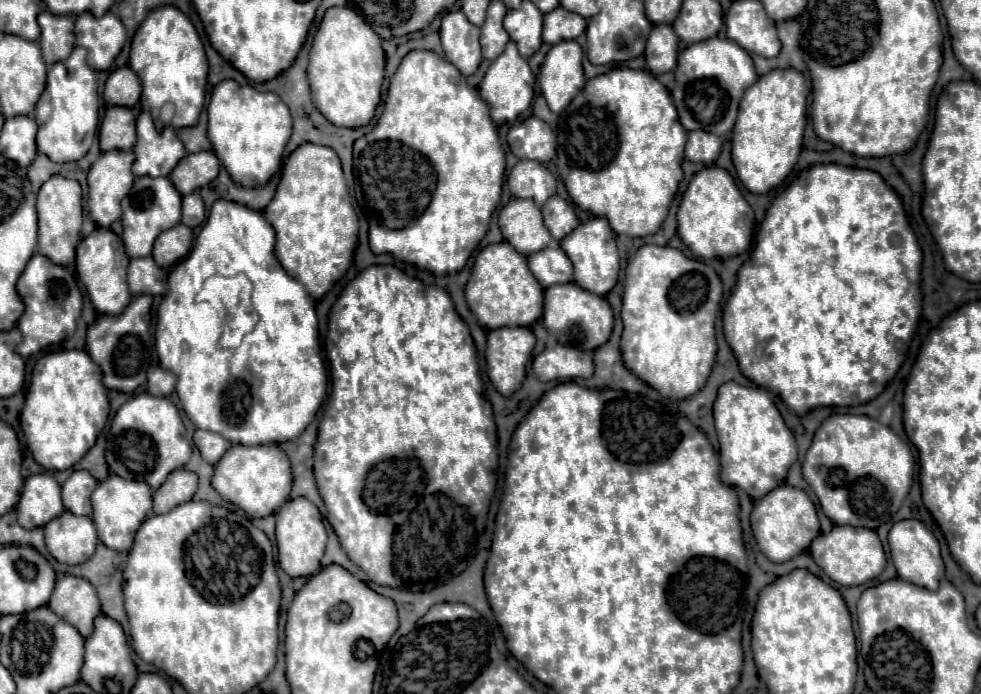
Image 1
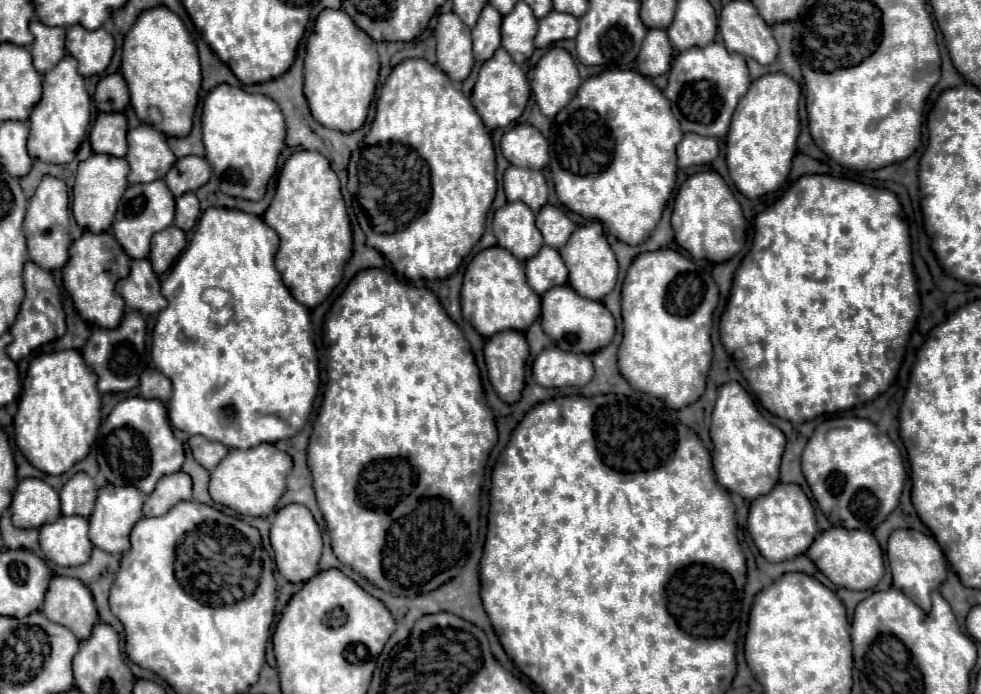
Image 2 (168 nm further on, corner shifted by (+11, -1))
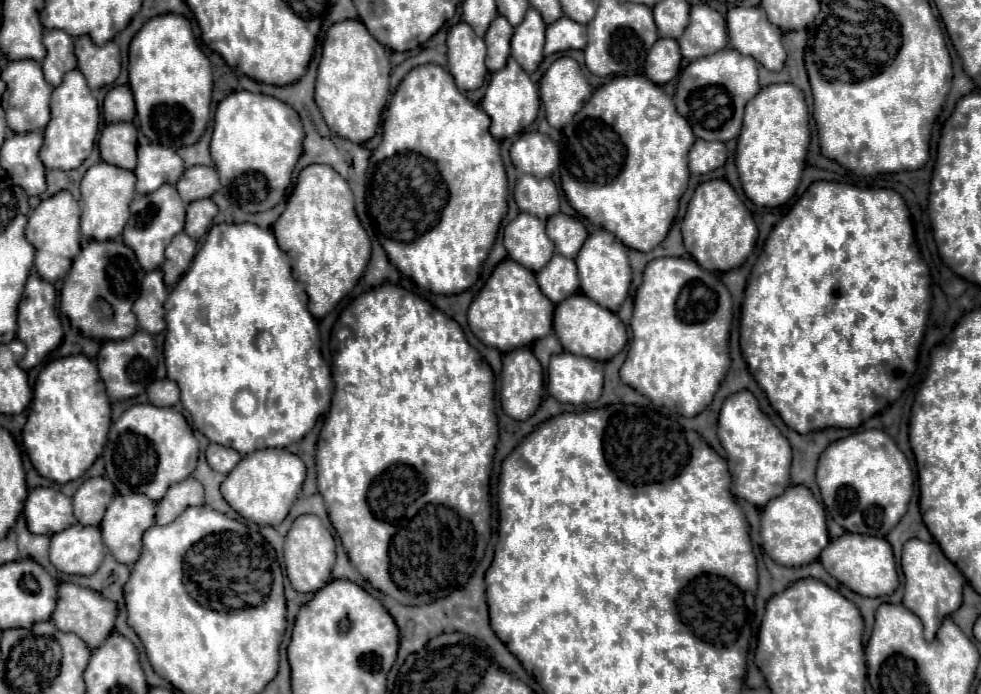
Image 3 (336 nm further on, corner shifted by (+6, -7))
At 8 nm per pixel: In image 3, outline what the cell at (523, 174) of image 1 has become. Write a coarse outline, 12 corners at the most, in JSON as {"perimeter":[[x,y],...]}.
{"perimeter":[[520,176],[514,200],[542,222],[560,210],[550,178]]}

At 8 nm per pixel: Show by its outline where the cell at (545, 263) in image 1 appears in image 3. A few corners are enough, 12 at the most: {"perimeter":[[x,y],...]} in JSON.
{"perimeter":[[558,254],[536,280],[554,304],[578,292],[574,260]]}

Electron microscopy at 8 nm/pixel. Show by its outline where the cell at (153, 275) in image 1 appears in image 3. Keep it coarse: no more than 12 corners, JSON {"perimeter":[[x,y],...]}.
{"perimeter":[[160,270],[146,272],[132,308],[140,328],[166,328],[168,292]]}

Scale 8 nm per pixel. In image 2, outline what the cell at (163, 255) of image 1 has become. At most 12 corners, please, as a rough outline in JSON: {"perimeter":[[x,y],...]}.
{"perimeter":[[177,226],[157,232],[149,254],[159,276],[171,268],[185,244]]}

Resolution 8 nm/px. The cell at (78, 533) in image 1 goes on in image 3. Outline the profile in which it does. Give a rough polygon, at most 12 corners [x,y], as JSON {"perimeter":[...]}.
{"perimeter":[[72,524],[50,538],[50,562],[94,574],[104,558],[98,526]]}

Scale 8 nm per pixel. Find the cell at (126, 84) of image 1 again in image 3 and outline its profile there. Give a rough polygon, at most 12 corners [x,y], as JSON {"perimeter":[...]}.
{"perimeter":[[114,86],[104,98],[106,122],[136,116],[128,86]]}

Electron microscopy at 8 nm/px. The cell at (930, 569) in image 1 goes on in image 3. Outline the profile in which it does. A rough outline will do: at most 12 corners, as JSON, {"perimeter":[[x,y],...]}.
{"perimeter":[[934,542],[902,550],[904,598],[926,640],[962,604],[962,572]]}

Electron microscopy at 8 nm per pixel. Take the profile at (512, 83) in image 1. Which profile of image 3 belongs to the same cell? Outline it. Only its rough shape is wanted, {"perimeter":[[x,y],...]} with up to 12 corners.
{"perimeter":[[510,56],[490,76],[480,106],[492,136],[534,122],[538,86]]}

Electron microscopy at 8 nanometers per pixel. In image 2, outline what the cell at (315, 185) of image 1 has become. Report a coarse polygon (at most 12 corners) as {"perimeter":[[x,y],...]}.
{"perimeter":[[295,152],[263,220],[277,270],[319,306],[351,258],[339,178]]}

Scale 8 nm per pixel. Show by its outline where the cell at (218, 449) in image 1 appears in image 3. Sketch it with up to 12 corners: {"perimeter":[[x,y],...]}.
{"perimeter":[[210,444],[206,460],[210,468],[228,474],[242,456],[232,448]]}

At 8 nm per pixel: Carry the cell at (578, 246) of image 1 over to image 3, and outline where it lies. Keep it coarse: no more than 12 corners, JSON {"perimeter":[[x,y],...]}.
{"perimeter":[[614,234],[588,236],[574,260],[582,294],[618,312],[632,270]]}

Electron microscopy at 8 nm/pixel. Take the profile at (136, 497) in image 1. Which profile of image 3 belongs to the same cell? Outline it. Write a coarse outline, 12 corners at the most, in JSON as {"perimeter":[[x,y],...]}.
{"perimeter":[[116,496],[100,524],[102,542],[134,564],[154,524],[148,496]]}

